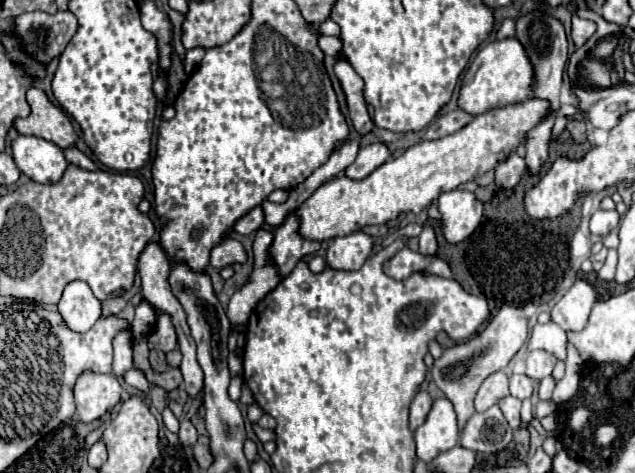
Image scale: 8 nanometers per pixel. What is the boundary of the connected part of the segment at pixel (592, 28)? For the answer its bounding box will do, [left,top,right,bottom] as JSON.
[572,16,596,48]

